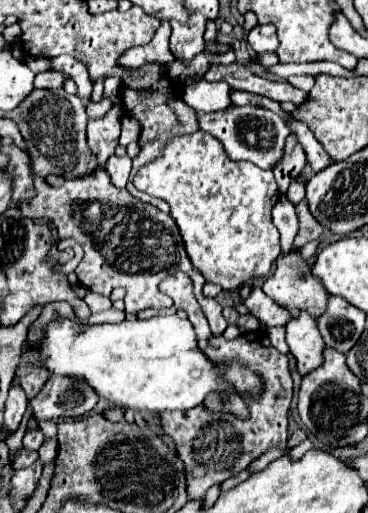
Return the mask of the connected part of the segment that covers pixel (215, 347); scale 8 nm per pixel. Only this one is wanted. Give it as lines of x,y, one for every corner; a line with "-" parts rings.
176,271
170,277
166,277
160,285
160,291
174,299
176,309
184,309
188,313
188,319
192,321
200,349
212,359
212,361
242,361
246,367
258,371
264,377
264,391
258,399
248,401
250,419
242,421
232,415
226,419
220,419
220,415
208,413
204,407
194,407
188,411
166,411
160,415
162,429
168,437
174,439
178,455
182,455
182,461
186,465
188,475
188,497
204,497
204,493
232,475
238,475
242,469
246,469
254,459
258,459
268,449
280,447
286,449
288,441
288,409
292,403
292,377
288,369
288,357
276,351
266,335
266,331
246,331
238,335
236,339
224,339
214,337
208,321
192,293
192,281
186,273

